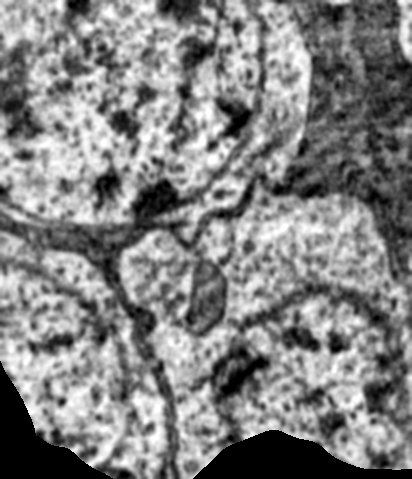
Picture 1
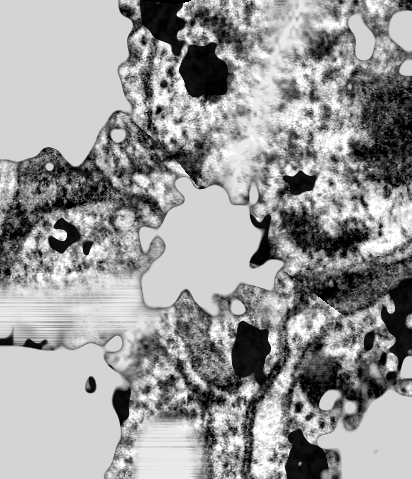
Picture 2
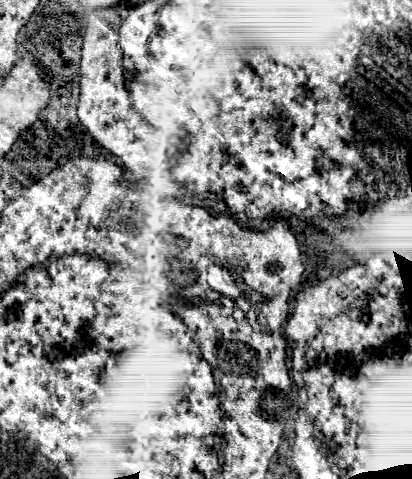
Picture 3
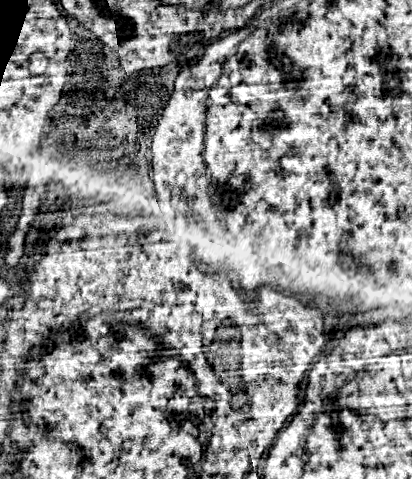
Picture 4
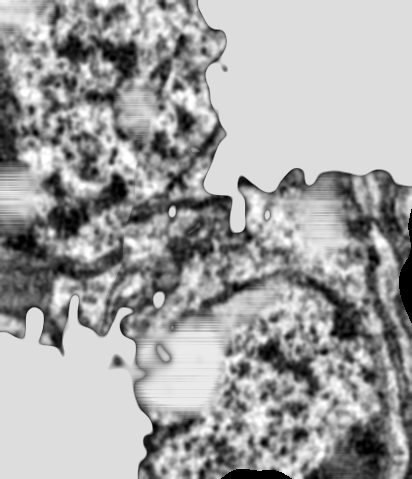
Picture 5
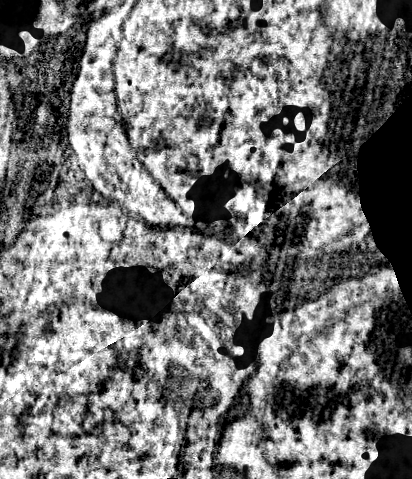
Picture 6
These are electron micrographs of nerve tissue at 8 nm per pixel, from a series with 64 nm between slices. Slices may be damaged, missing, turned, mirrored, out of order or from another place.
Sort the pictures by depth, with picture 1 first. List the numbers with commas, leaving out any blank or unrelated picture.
1, 4, 2, 6, 5, 3

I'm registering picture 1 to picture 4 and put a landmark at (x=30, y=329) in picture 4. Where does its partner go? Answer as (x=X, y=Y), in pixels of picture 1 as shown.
(x=396, y=298)

